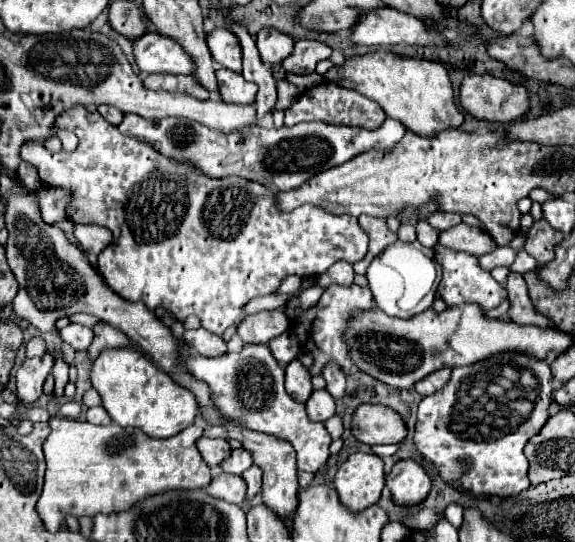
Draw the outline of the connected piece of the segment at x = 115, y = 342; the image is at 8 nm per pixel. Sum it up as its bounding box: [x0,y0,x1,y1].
[87,323,131,363]

